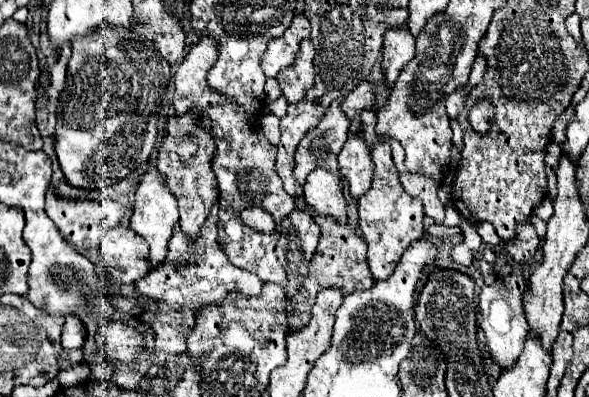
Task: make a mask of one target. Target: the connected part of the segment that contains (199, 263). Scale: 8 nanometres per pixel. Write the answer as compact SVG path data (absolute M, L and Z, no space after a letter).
M218 204L212 206L210 216L206 218L206 222L200 230L200 236L182 238L182 242L188 242L184 246L182 246L182 242L174 242L174 236L186 236L186 234L180 230L180 226L174 228L172 238L168 240L168 254L166 254L164 262L158 264L156 268L152 268L150 274L146 274L144 278L138 278L134 282L136 292L140 292L148 298L152 296L154 300L164 302L168 306L190 308L194 312L200 310L204 304L222 302L226 298L226 294L232 290L240 290L242 294L248 294L248 296L260 294L260 288L262 288L260 278L256 278L256 274L250 274L250 272L234 266L218 244Z

